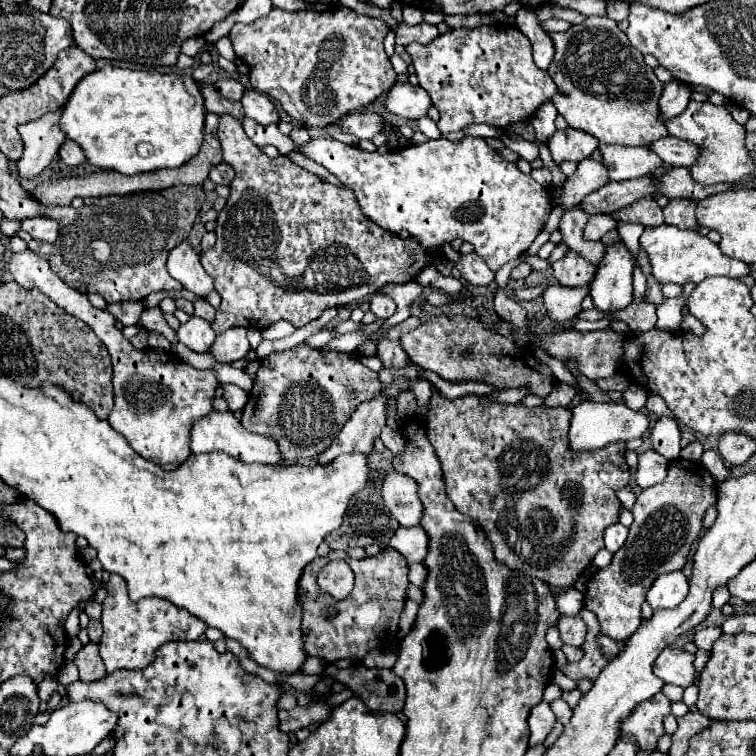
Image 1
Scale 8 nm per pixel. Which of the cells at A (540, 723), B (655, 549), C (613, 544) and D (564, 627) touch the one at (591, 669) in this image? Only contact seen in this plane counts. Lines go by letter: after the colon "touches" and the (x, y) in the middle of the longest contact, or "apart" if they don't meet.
A: apart
B: touches (595, 616)
C: apart
D: touches (585, 626)

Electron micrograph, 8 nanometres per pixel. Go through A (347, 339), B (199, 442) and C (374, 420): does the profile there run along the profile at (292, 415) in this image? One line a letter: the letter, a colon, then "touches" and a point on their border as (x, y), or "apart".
A: touches (337, 350)
B: touches (266, 435)
C: touches (347, 420)

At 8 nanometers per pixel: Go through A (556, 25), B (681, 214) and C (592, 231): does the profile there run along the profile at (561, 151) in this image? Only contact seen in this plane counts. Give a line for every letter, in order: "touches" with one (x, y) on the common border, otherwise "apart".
A: apart
B: apart
C: apart

